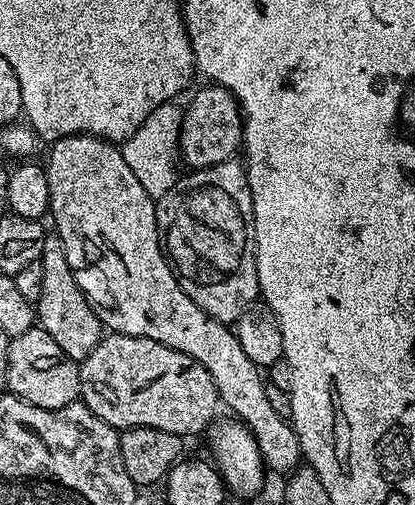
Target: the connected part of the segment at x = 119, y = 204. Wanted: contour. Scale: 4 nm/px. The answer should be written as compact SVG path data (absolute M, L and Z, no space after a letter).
M76 133L70 137L61 137L59 140L52 142L48 146L49 158L43 161L43 168L47 175L47 187L51 187L51 199L49 200L49 213L53 217L53 225L55 228L55 236L63 243L65 254L67 255L67 263L75 271L81 269L93 269L93 277L98 281L97 290L91 293L92 300L100 303L100 301L110 301L113 309L117 313L104 314L103 321L106 326L114 333L126 333L132 337L146 337L147 339L155 339L159 343L163 343L167 347L171 347L175 351L179 351L183 355L187 355L191 359L195 359L203 367L207 367L207 375L211 375L211 379L217 388L217 395L222 406L225 405L230 409L232 416L236 420L241 421L251 431L251 435L255 439L255 443L259 447L261 457L265 460L266 470L270 474L282 473L288 475L302 464L301 444L295 435L292 424L286 418L279 415L279 411L274 411L271 403L267 400L267 384L266 378L263 376L262 370L255 363L251 363L251 359L247 359L247 354L243 352L243 347L239 347L239 339L236 332L230 326L224 325L222 321L215 320L211 315L204 313L196 303L191 299L191 295L187 295L187 291L183 291L183 287L179 287L177 277L173 274L173 267L166 257L164 249L161 248L161 236L157 230L157 207L155 199L151 195L147 195L147 191L143 191L143 186L139 184L139 179L135 179L135 174L131 171L131 167L127 167L127 159L123 159L120 148L112 141L105 141L102 137L90 137L88 133Z

